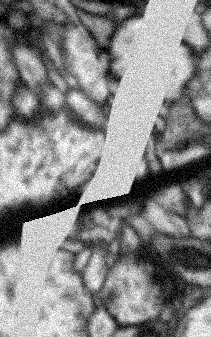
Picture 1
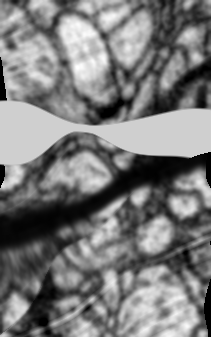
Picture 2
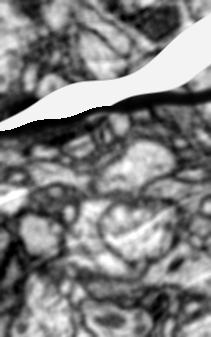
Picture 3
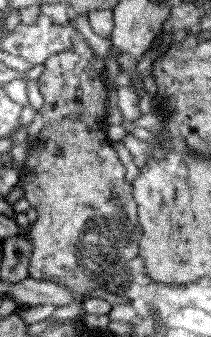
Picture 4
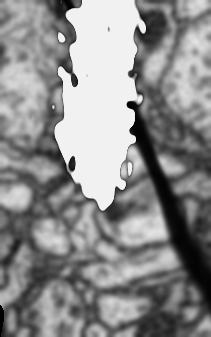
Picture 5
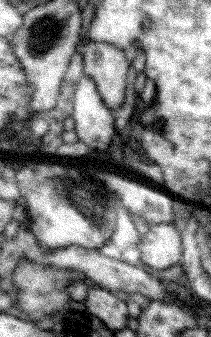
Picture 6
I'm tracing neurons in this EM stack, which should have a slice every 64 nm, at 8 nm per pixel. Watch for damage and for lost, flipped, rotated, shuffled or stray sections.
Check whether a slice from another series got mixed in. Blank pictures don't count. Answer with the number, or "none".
4

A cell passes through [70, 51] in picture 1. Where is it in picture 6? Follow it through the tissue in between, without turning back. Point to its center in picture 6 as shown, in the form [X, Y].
[107, 67]

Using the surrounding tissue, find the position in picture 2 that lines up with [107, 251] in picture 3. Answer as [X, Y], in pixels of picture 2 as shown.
[89, 245]

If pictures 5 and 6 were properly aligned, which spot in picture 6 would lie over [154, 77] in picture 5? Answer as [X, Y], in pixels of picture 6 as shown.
[44, 77]

